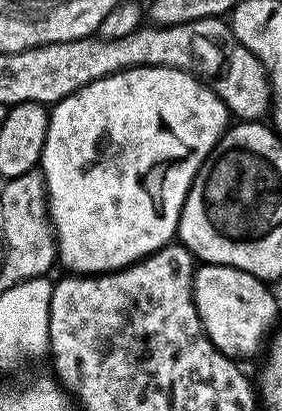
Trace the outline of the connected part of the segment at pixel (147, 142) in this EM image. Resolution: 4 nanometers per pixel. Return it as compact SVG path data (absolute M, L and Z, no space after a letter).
M130 67L127 71L118 71L115 75L106 75L104 79L93 81L54 104L47 120L41 170L43 180L47 183L47 213L51 216L55 233L58 262L64 263L66 270L76 275L104 275L107 271L120 271L123 267L138 263L146 255L166 247L176 238L185 197L201 165L211 156L211 150L218 145L219 138L228 126L229 112L221 97L217 97L217 93L204 80L190 71L178 71L172 67Z

